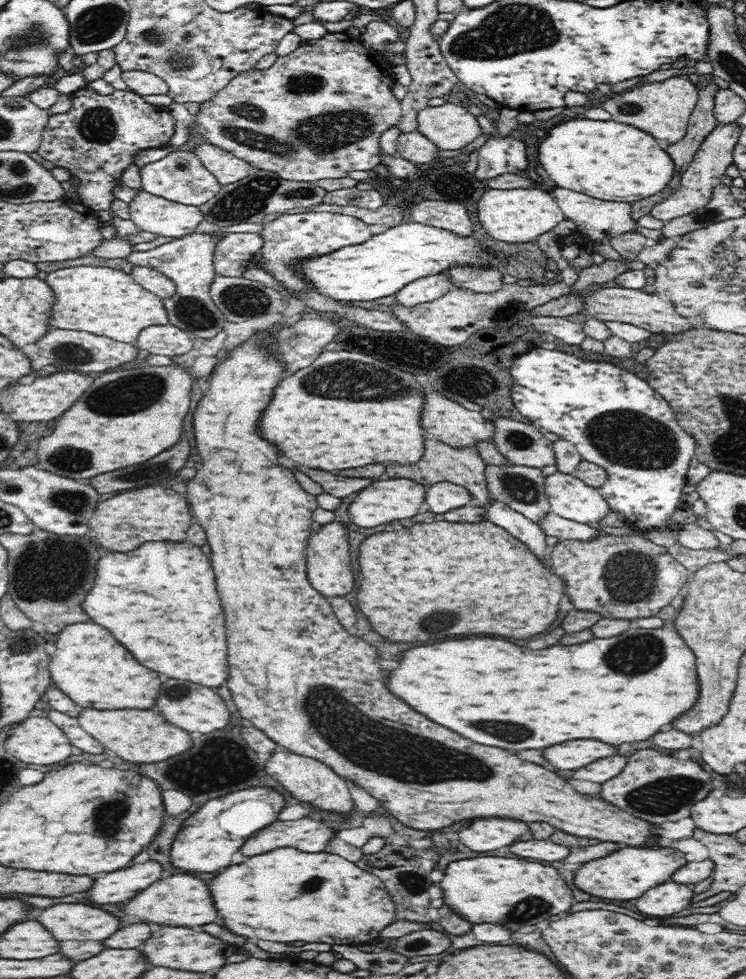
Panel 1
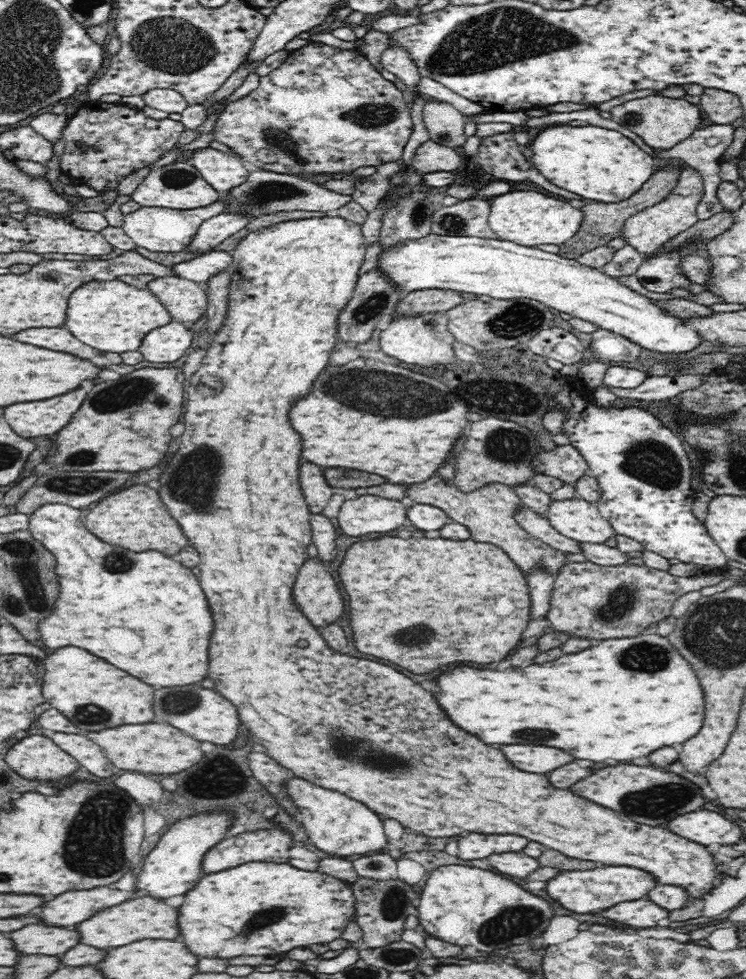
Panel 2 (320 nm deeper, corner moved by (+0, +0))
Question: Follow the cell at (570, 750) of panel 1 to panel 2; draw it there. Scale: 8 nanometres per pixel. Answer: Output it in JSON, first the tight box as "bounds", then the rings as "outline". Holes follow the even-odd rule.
{"bounds":[500,744,574,774],"outline":[[[506,744],[506,746],[500,746],[500,750],[516,768],[520,768],[524,772],[534,772],[534,774],[546,774],[546,772],[574,760],[568,754],[564,754],[562,750],[548,748],[548,746],[526,746],[526,744],[512,746],[512,744]]]}

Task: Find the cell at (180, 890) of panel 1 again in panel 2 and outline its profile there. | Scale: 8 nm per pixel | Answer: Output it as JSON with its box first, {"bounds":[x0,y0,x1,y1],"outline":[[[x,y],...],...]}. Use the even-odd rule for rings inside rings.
{"bounds":[75,895,179,949],"outline":[[[147,895],[101,910],[92,918],[78,923],[75,929],[79,932],[80,943],[94,948],[113,949],[146,938],[173,940],[179,935],[177,918],[177,908],[166,904],[164,900]]]}

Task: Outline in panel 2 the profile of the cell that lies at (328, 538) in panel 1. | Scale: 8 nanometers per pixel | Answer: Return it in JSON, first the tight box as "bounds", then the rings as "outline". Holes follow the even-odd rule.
{"bounds":[292,558,344,630],"outline":[[[310,558],[297,576],[292,590],[294,600],[304,617],[318,630],[336,622],[344,614],[344,598],[338,582],[332,580],[328,568],[318,558]]]}

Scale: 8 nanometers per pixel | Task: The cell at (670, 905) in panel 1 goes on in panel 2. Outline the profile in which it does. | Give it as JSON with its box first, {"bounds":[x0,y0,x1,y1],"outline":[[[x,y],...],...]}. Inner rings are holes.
{"bounds":[599,897,669,929],"outline":[[[645,897],[640,900],[620,902],[606,910],[599,911],[599,913],[606,920],[624,924],[629,929],[652,929],[653,927],[658,928],[660,920],[668,918],[669,911],[660,908],[660,906]]]}

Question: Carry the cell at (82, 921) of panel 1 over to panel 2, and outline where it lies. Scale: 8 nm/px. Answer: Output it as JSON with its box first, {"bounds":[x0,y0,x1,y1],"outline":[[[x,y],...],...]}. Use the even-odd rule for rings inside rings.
{"bounds":[10,922,79,956],"outline":[[[42,922],[28,924],[22,930],[10,932],[16,950],[22,955],[50,954],[60,956],[79,942],[75,927],[48,926]]]}

